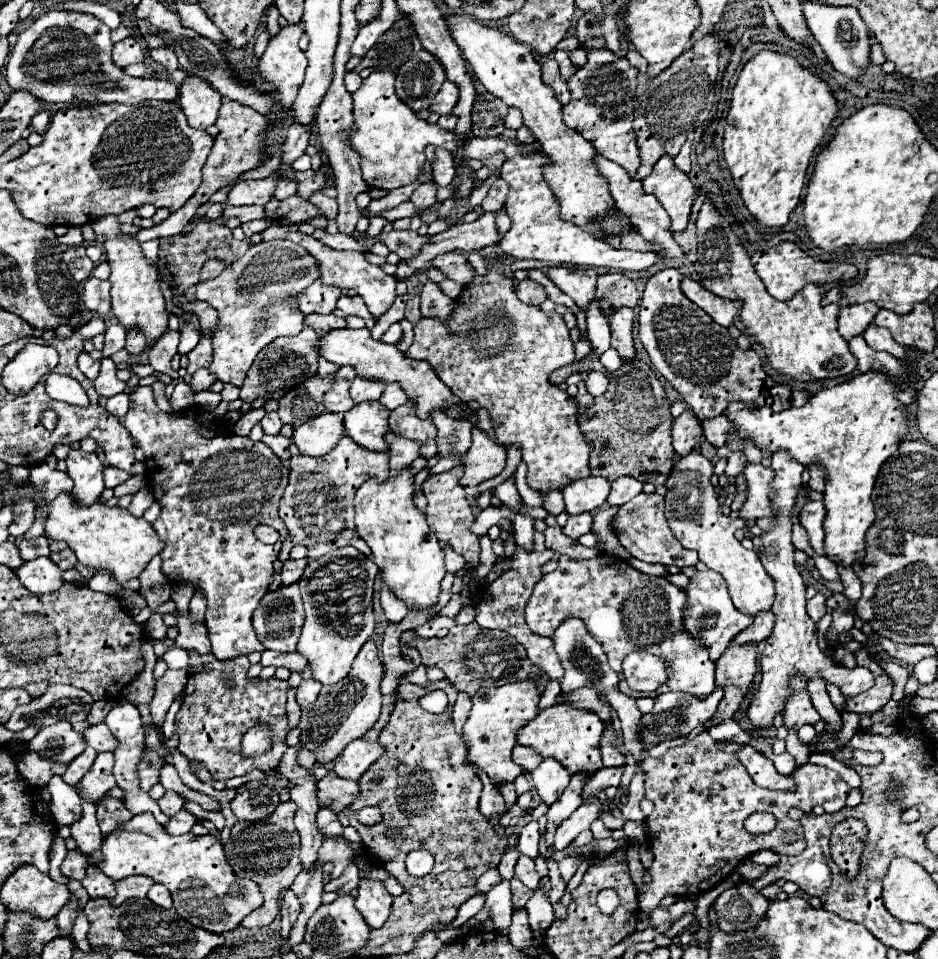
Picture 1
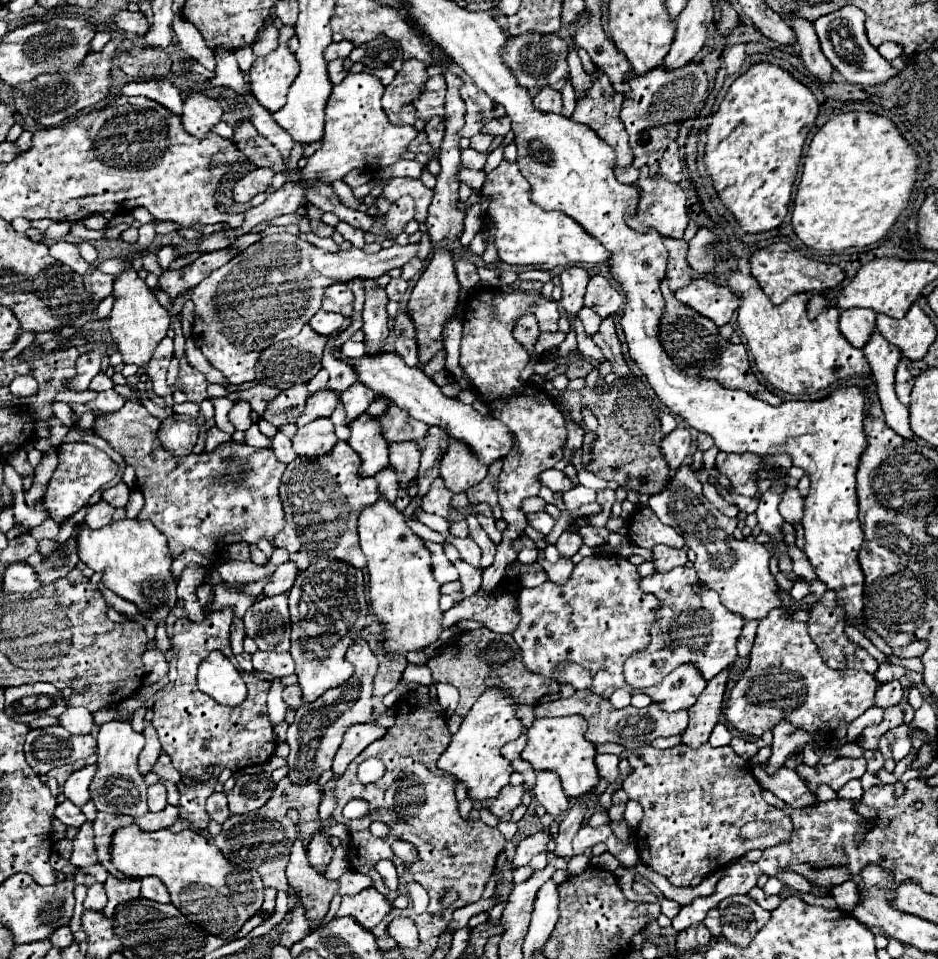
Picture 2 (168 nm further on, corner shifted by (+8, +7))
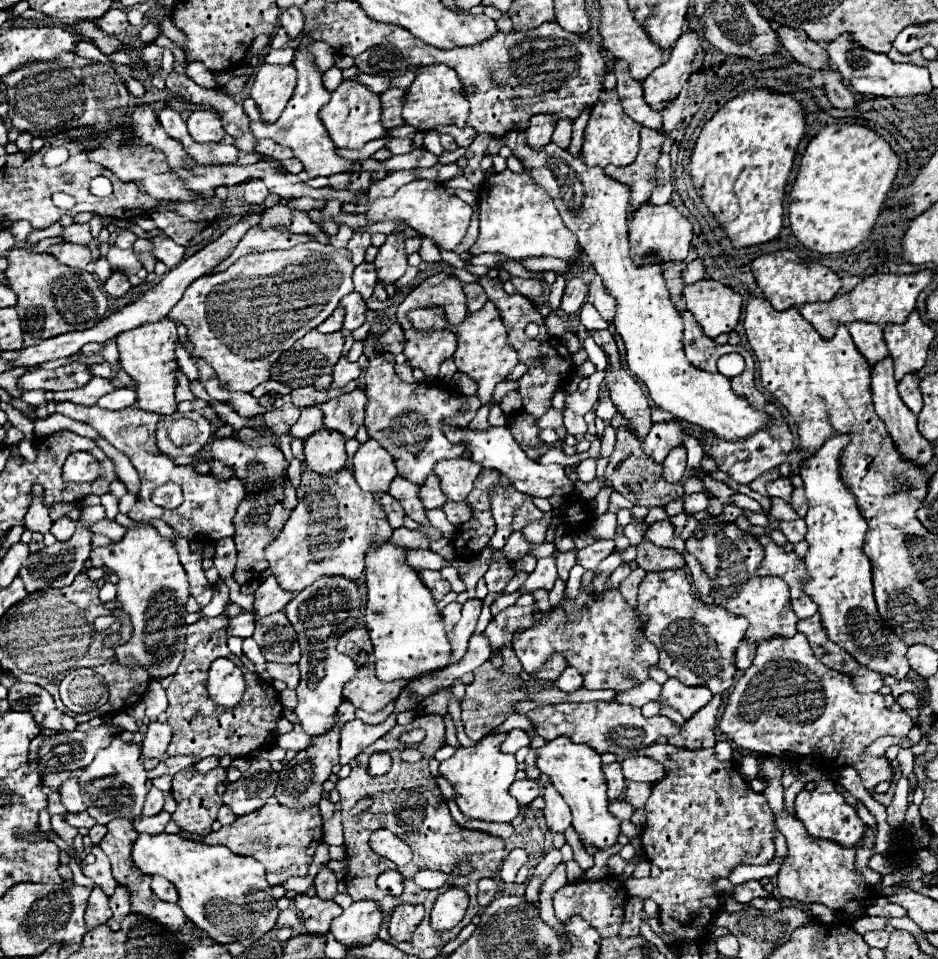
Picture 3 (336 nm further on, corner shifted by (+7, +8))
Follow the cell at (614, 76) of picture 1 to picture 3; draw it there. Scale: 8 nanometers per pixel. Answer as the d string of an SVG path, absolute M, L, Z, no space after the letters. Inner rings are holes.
M603 90L599 104L591 108L589 122L585 126L585 140L583 140L583 160L587 166L627 166L635 160L639 152L639 124L631 120L621 106L617 90Z

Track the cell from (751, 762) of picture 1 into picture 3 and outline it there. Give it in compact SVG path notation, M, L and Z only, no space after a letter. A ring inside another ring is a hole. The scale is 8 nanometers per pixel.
M827 778L817 780L815 782L815 790L803 788L797 794L795 814L805 824L807 832L811 836L815 836L815 838L833 840L833 842L839 842L843 846L855 846L861 840L861 836L865 834L865 824L857 816L857 810L843 800L843 796L835 790L835 782L827 780Z

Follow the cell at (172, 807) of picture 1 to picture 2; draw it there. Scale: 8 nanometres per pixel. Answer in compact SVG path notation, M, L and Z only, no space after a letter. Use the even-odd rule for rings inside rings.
M162 783L148 787L148 809L150 811L162 811L168 805L166 801L166 789Z

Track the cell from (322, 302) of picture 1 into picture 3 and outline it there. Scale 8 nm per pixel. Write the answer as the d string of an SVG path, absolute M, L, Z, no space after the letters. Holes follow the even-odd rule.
M351 292L343 298L343 302L339 302L343 308L345 308L345 322L343 322L343 328L353 332L355 328L359 328L363 322L365 322L365 312L367 312L367 306L363 302L363 298L359 296L359 292Z

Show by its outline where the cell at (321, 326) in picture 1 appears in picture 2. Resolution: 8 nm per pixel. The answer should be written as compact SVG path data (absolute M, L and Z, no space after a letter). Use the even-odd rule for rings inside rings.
M318 311L312 319L310 319L310 327L320 333L320 335L330 335L336 329L340 329L344 323L344 317L338 313L328 313L328 311Z

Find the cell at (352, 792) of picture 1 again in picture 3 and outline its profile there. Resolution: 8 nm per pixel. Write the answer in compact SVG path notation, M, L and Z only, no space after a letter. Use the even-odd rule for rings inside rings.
M271 798L261 810L239 816L231 826L223 826L219 832L211 832L203 842L223 844L235 854L255 858L265 866L267 882L283 884L289 876L307 876L317 844L321 844L321 822L323 820L317 804L303 808L303 812L295 812L293 808L283 808L283 804Z

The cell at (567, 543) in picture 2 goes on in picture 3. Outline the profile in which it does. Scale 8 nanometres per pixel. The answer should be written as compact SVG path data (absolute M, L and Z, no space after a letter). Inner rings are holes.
M577 550L557 554L557 570L559 570L559 576L563 580L569 578L569 570L575 566L575 562L577 562Z

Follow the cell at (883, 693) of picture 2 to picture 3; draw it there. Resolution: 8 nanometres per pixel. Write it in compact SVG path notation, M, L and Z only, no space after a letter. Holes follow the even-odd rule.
M905 692L905 694L901 694L901 696L897 698L897 704L899 704L901 708L905 708L905 710L911 710L911 708L919 708L919 706L921 706L921 698L915 696L913 692Z

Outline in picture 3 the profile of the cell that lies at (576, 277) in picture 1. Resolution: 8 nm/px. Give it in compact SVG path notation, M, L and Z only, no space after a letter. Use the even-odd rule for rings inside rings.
M577 276L567 278L567 288L565 288L565 294L563 294L563 300L561 300L561 310L565 314L579 312L579 308L585 302L585 296L587 296L587 284Z

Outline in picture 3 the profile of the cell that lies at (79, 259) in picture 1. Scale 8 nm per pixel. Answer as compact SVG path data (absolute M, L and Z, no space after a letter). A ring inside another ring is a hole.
M55 244L51 246L49 250L59 262L67 264L67 266L73 266L73 268L79 268L83 270L93 258L91 258L91 250L87 246L79 246L79 244Z

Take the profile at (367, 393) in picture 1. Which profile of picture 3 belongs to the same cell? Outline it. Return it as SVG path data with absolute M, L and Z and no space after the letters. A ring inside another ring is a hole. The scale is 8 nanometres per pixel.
M355 388L349 394L341 394L325 404L321 404L321 410L325 414L325 428L341 432L345 438L353 438L357 434L357 428L365 420L365 406L367 396L363 388Z

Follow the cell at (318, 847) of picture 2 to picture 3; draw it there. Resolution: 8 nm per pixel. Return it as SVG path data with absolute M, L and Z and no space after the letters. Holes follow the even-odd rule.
M323 864L315 876L315 890L321 898L333 898L337 894L337 876L329 870L327 864Z

